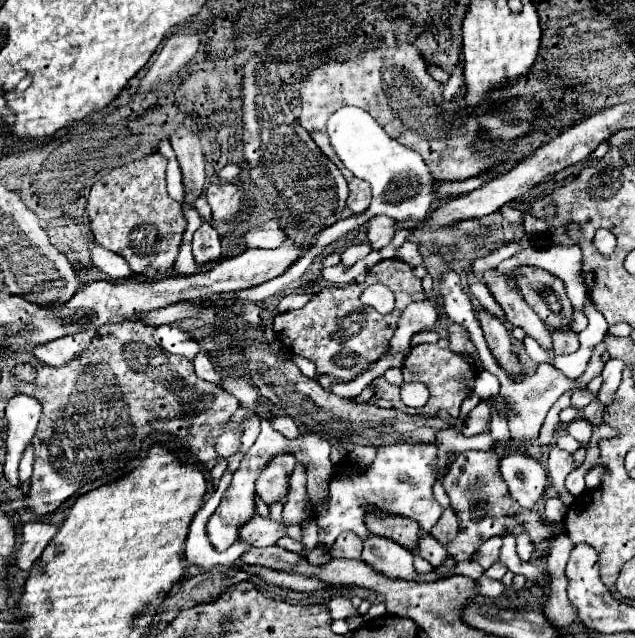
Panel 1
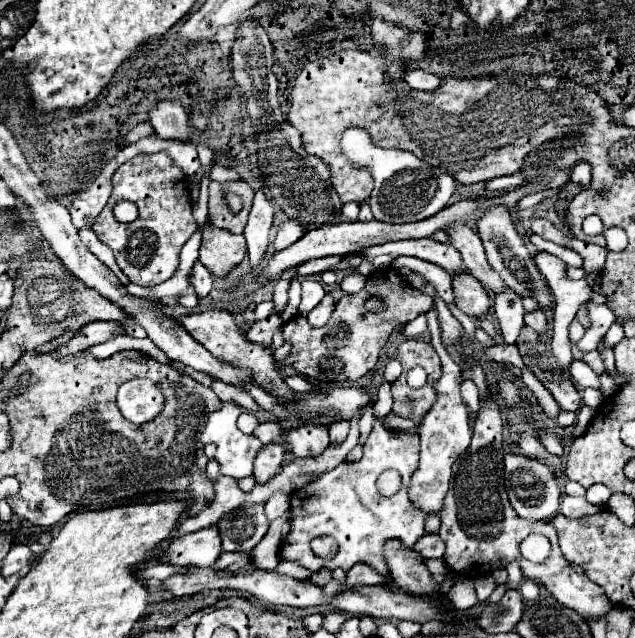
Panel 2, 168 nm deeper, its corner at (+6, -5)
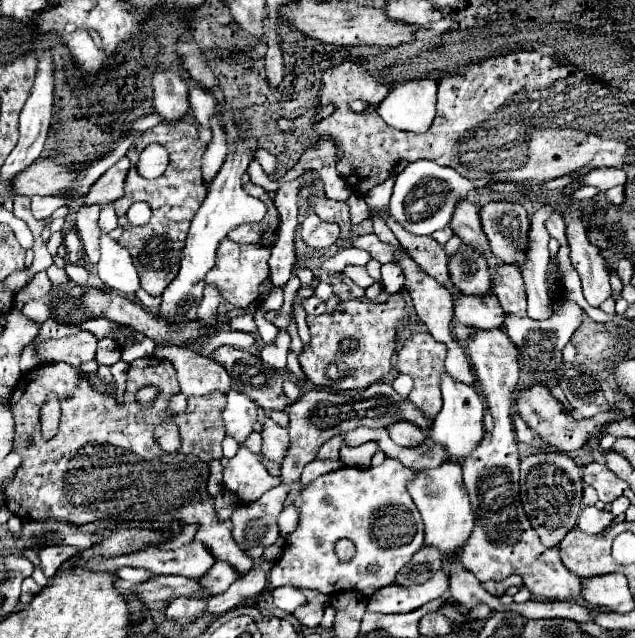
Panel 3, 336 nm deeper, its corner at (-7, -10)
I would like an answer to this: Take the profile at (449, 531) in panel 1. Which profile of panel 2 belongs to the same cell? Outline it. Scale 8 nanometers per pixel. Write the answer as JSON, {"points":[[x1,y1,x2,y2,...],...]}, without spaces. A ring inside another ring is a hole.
{"points":[[424,535,420,541,416,541,416,545,412,547,422,561,426,559,440,559,444,555,446,545,442,545,440,535]]}

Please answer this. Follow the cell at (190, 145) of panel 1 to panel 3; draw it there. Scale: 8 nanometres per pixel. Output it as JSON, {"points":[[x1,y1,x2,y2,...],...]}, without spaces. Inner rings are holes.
{"points":[[155,70,153,106,165,122,179,122,189,114,189,86,169,70]]}

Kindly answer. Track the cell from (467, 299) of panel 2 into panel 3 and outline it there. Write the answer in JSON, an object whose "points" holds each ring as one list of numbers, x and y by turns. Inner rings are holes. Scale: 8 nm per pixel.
{"points":[[463,246,463,250,449,258,449,276,455,288,467,296,491,294,491,274,487,260,481,252,469,246]]}

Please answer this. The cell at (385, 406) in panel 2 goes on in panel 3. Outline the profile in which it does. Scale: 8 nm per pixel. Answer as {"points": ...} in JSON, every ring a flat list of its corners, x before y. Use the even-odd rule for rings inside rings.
{"points":[[409,420,393,422,387,430,389,430,391,440,395,444,399,444,399,446,415,448,415,446,419,446,425,440,425,430,419,428,417,424,413,424,413,422,409,422]]}

